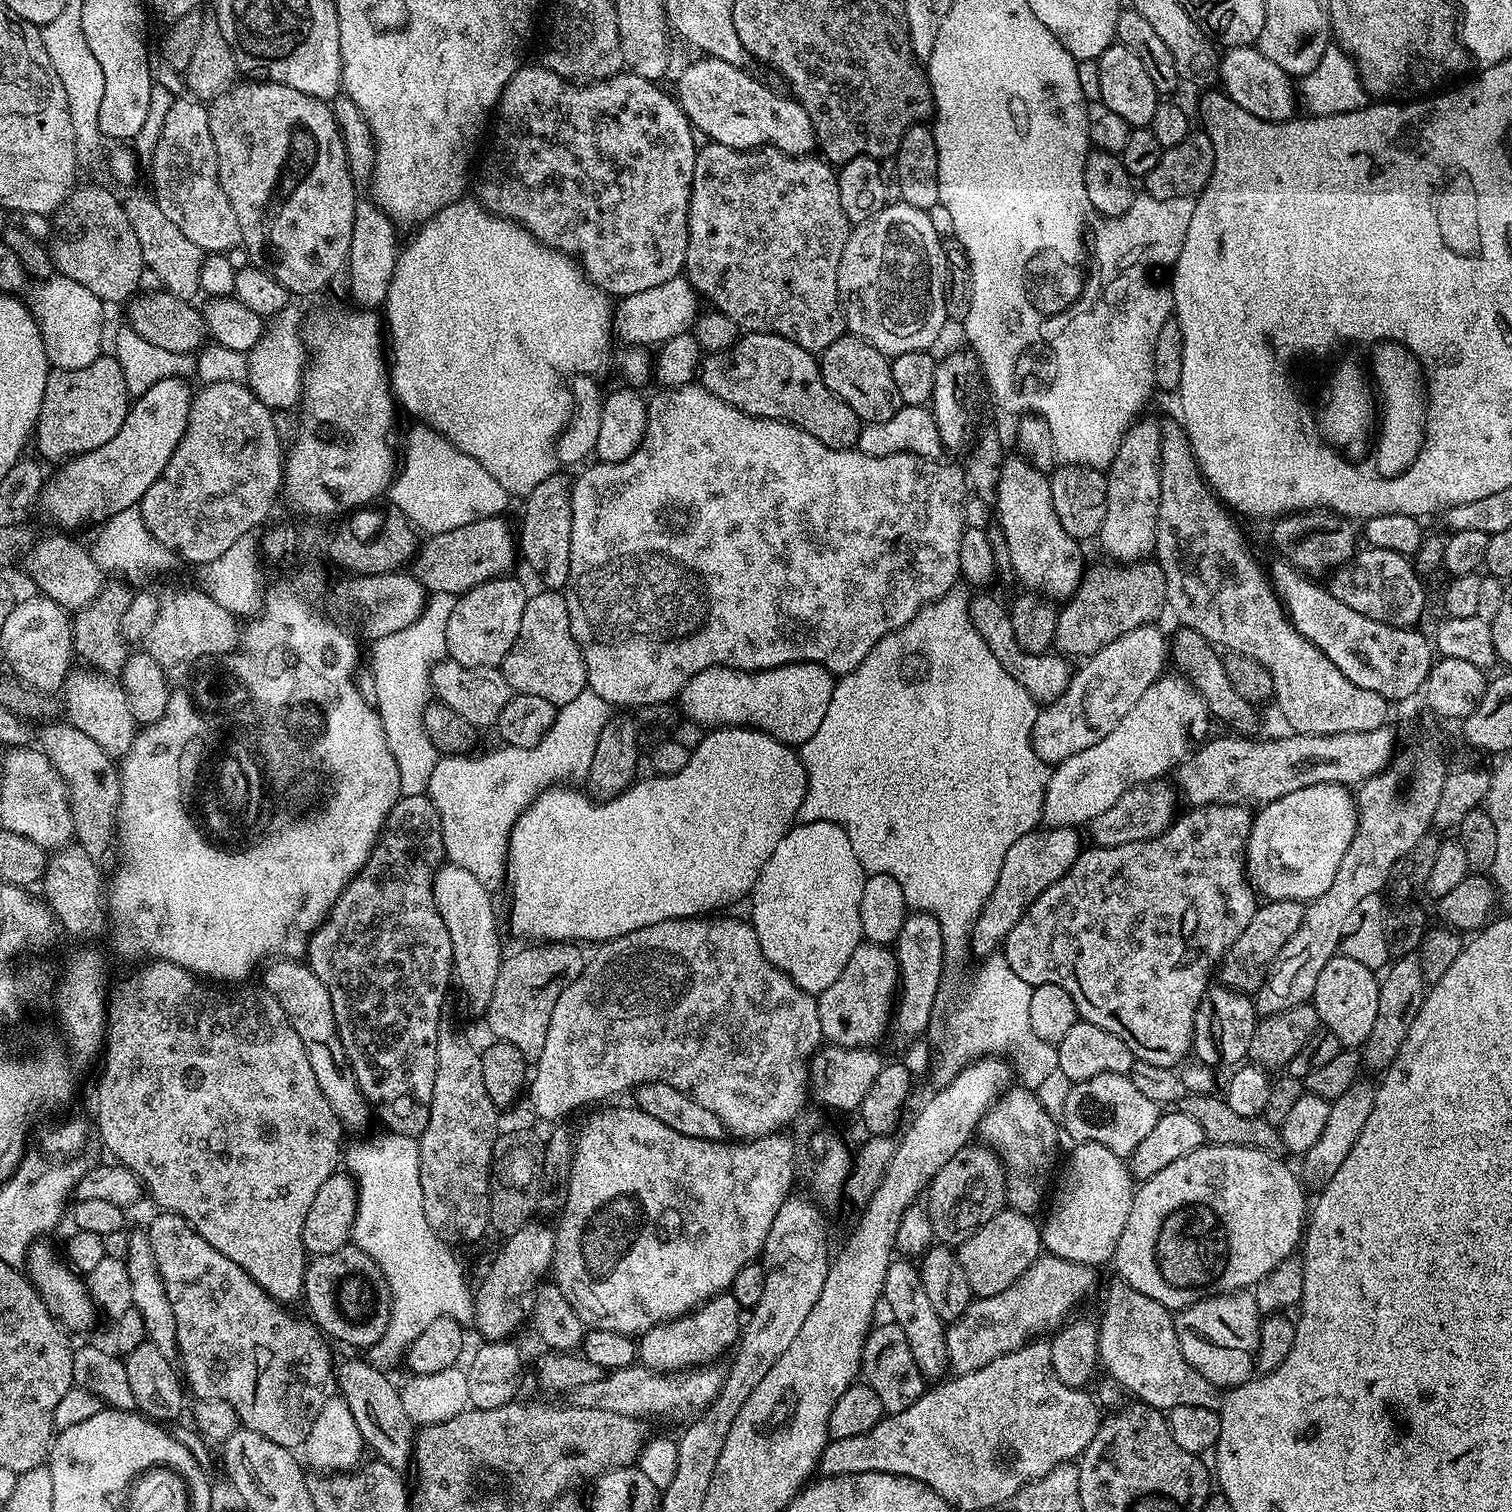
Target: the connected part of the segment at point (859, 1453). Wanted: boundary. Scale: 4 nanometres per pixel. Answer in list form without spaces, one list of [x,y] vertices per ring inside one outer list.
[[[1040,1339],[1025,1342],[978,1370],[953,1375],[953,1380],[937,1383],[937,1388],[929,1387],[918,1402],[901,1412],[885,1415],[868,1432],[829,1439],[820,1455],[819,1471],[825,1477],[858,1472],[897,1472],[900,1476],[913,1476],[942,1493],[953,1505],[961,1504],[964,1508],[992,1508],[1008,1499],[1009,1503],[1057,1464],[1083,1456],[1102,1423],[1102,1408],[1097,1397],[1084,1388],[1071,1388],[1063,1381],[1052,1361],[1051,1343]]]

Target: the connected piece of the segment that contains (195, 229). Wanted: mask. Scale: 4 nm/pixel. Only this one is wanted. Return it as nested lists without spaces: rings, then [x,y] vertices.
[[[176,98],[167,111],[162,134],[154,147],[151,195],[156,205],[204,253],[225,253],[241,247],[238,218],[230,210],[230,202],[218,182],[216,147],[210,132],[207,107],[195,98]]]

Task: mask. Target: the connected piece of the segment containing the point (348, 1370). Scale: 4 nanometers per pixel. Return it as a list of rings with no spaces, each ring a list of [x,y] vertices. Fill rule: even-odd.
[[[344,1360],[334,1372],[334,1384],[343,1396],[365,1445],[376,1451],[375,1455],[401,1474],[409,1471],[413,1463],[414,1425],[412,1419],[402,1410],[400,1388],[387,1380],[385,1373],[375,1363],[364,1360]],[[340,1387],[340,1388],[339,1388]]]

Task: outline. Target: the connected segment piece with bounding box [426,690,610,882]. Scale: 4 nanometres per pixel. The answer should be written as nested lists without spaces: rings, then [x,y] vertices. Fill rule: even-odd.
[[[585,690],[578,694],[578,698],[574,698],[557,711],[552,727],[544,733],[540,744],[533,748],[500,746],[497,752],[488,752],[485,756],[448,754],[440,758],[430,774],[426,795],[436,807],[436,819],[440,822],[440,837],[444,843],[445,857],[483,882],[491,882],[490,880],[496,880],[499,876],[501,879],[506,872],[508,838],[512,825],[540,792],[557,782],[567,781],[564,779],[575,770],[576,764],[583,765],[586,758],[591,757],[598,734],[610,719],[608,712],[608,703],[598,698],[598,694]]]

